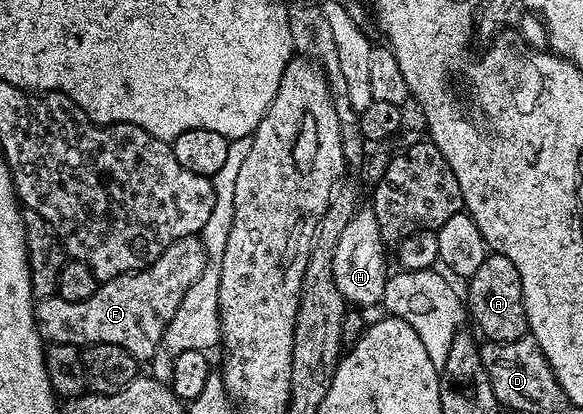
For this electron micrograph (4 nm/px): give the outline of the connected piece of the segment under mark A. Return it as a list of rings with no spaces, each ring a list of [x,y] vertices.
[[[489,252],[488,258],[482,263],[482,267],[478,267],[478,271],[474,271],[472,277],[467,278],[466,285],[468,285],[468,297],[466,293],[466,309],[472,312],[472,317],[476,320],[476,325],[485,333],[485,338],[488,341],[517,341],[519,337],[525,336],[529,332],[528,320],[526,319],[526,307],[524,306],[524,296],[522,295],[522,279],[518,279],[518,267],[514,267],[514,263],[510,263],[510,259],[506,259],[506,255],[501,253]]]

